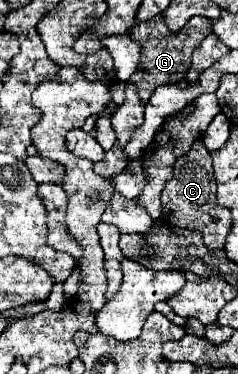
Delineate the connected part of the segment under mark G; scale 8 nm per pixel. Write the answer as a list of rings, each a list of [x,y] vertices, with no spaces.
[[[194,16],[184,26],[182,38],[180,36],[170,36],[170,38],[156,40],[156,38],[150,38],[150,20],[134,24],[134,28],[130,30],[130,38],[134,38],[136,42],[142,42],[142,54],[140,54],[138,70],[130,76],[130,82],[134,82],[134,86],[138,86],[138,96],[142,98],[142,104],[146,104],[150,100],[150,96],[154,94],[154,90],[158,86],[162,86],[162,84],[178,84],[180,80],[186,78],[186,72],[190,68],[190,56],[198,48],[198,44],[212,32],[210,26],[212,26],[212,22],[208,18]]]

